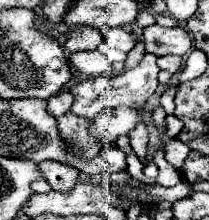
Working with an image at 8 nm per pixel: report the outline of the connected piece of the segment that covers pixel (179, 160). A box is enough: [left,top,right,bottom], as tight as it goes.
[165,137,193,187]

